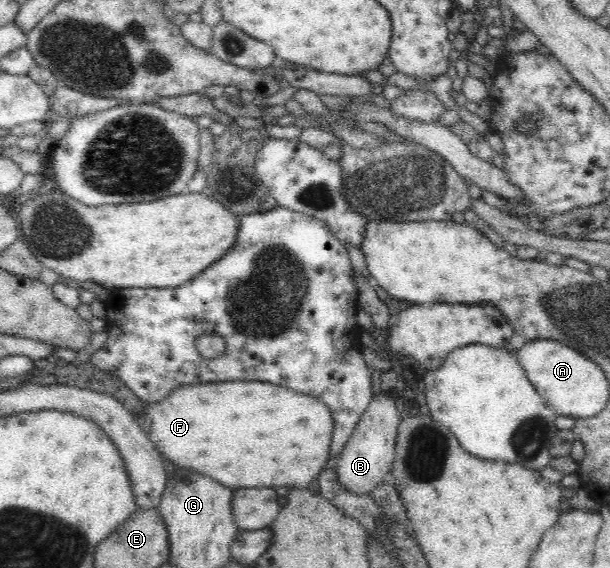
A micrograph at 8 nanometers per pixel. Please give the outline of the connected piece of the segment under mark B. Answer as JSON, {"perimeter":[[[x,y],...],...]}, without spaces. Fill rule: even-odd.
{"perimeter":[[[382,392],[369,402],[367,409],[361,414],[355,431],[349,441],[335,459],[333,470],[337,472],[337,485],[343,486],[343,495],[353,492],[359,496],[371,496],[372,491],[391,473],[392,463],[395,459],[396,439],[400,407],[397,406],[397,397],[393,393]]]}

